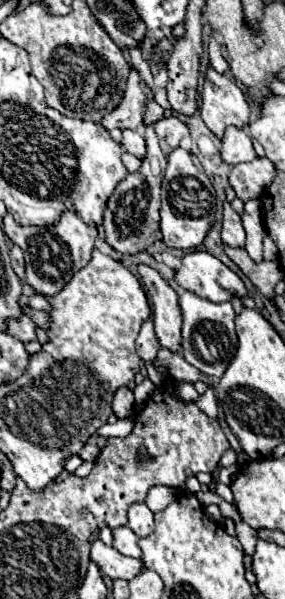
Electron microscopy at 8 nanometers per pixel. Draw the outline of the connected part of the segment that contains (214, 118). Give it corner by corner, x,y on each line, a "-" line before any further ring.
209,66
203,80
199,112
207,128
221,138
227,126
245,128
251,108
245,92
233,80
221,76
213,66

